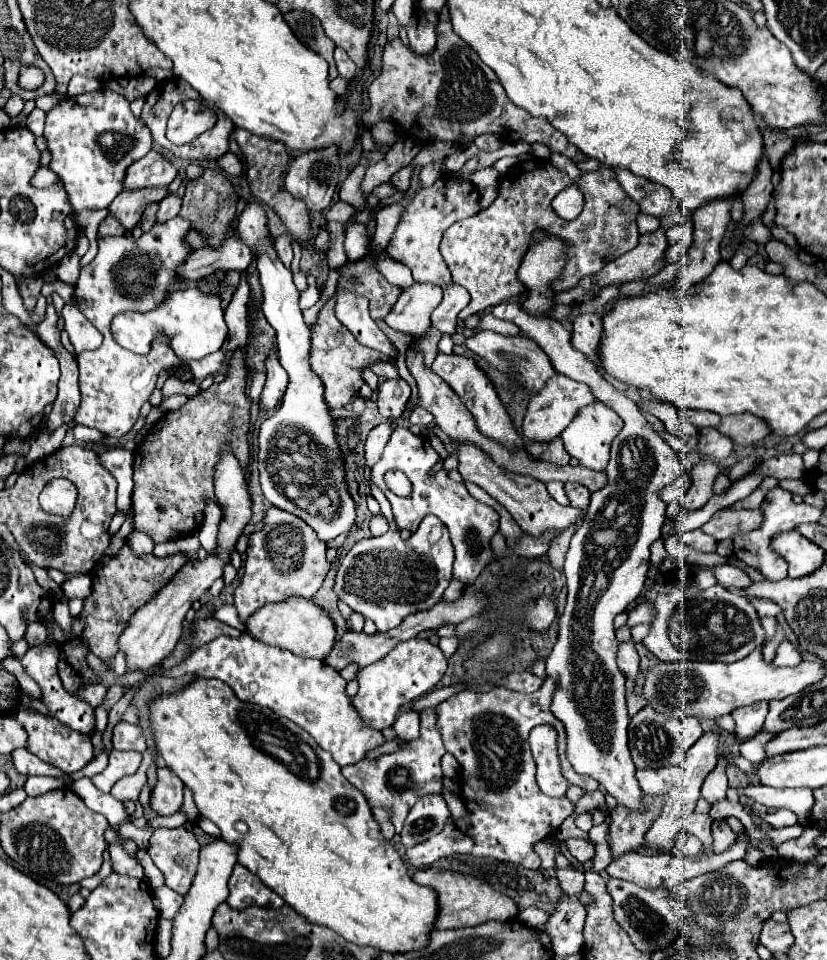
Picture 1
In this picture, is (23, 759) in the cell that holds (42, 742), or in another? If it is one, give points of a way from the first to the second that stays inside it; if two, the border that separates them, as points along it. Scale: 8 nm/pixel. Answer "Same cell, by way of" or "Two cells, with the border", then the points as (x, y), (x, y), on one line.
Two cells, with the border (28, 749), (35, 756), (43, 760), (43, 762), (56, 766), (67, 776)

